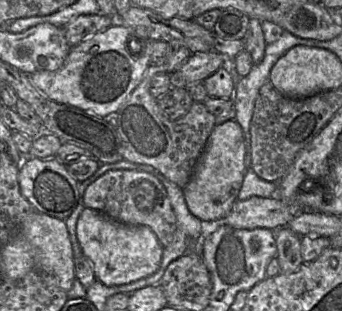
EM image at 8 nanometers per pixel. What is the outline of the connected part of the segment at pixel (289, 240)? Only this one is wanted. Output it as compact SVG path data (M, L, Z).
M286 226L275 232L275 240L277 245L276 258L279 262L280 273L295 272L303 263L301 236Z

